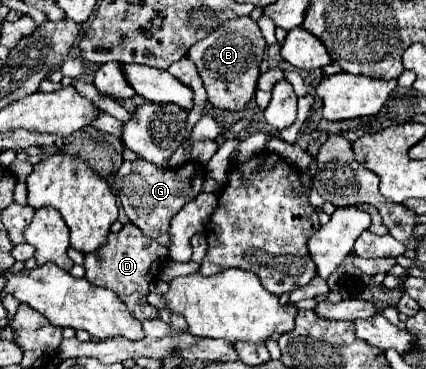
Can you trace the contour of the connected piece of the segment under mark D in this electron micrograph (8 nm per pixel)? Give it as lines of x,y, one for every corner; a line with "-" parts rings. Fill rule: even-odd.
127,223
119,233
109,235
109,243
105,247
85,255
85,263
83,263
87,269
85,279
93,285
115,291
139,321
155,319
157,309
147,303
147,295
149,295
151,281
155,279
161,265
167,261
167,253
169,253
167,247
161,247
157,241
145,237
141,229
137,229
133,223

